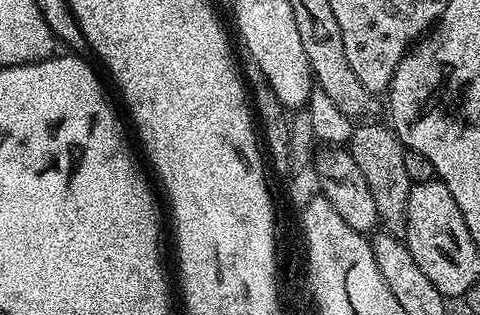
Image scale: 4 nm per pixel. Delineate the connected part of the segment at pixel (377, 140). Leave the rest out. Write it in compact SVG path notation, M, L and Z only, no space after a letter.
M369 121L367 124L360 124L355 127L352 131L351 138L348 139L346 143L346 149L349 154L352 155L354 164L358 164L358 169L362 171L362 176L366 176L366 184L370 184L370 196L374 196L374 204L378 204L378 216L380 217L383 229L387 233L391 234L393 238L403 239L408 232L408 201L410 200L410 192L414 183L410 180L410 176L406 176L406 160L404 159L404 151L406 149L403 142L401 142L398 135L396 135L395 130L392 129L391 125L384 124L384 126L379 126L378 123Z

